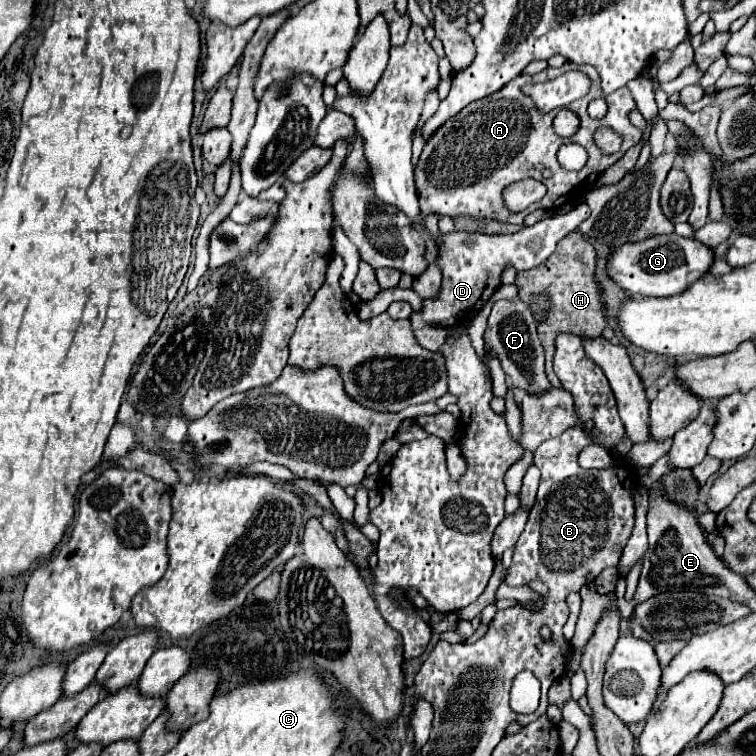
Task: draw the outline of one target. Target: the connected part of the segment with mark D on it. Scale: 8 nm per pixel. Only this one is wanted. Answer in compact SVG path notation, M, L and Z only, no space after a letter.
M576 207L570 213L562 217L550 217L544 221L538 221L532 227L526 227L512 235L484 235L484 233L470 233L470 231L452 231L442 233L440 237L432 237L436 243L436 265L442 271L442 285L436 297L422 299L422 307L418 311L412 311L410 325L412 329L422 329L428 325L436 327L458 327L466 325L482 307L484 303L494 295L494 291L500 287L500 279L506 267L514 267L520 271L530 271L542 263L554 253L556 243L568 235L570 231L576 231L578 225L590 215L588 207Z

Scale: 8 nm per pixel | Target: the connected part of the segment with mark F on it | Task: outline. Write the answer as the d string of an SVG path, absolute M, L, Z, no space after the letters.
M496 301L492 307L492 313L488 317L488 329L484 331L484 341L492 347L492 351L498 355L504 373L508 381L524 391L546 391L550 387L546 375L544 375L544 349L540 345L536 323L532 319L530 309L520 301Z

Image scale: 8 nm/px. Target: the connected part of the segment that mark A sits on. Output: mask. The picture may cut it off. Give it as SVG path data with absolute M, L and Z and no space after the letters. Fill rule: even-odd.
M566 61L560 69L544 69L536 75L518 75L516 79L512 79L506 87L502 87L502 91L496 91L494 95L488 95L484 99L478 99L474 103L470 103L468 107L464 107L458 115L454 115L454 119L448 119L436 133L434 139L430 139L430 143L424 145L424 151L420 155L418 167L416 167L416 187L418 187L418 197L420 197L420 209L422 209L422 217L426 217L428 213L438 213L438 215L472 215L472 217L494 217L498 221L506 221L506 223L522 223L524 217L528 213L532 213L534 209L556 209L560 205L572 203L572 199L580 199L584 191L588 191L594 181L616 161L620 161L624 157L624 153L636 145L642 137L642 131L638 127L634 127L628 119L630 111L636 109L636 101L632 99L632 93L628 87L622 87L614 93L610 93L606 97L608 103L608 113L604 119L590 119L590 115L586 113L588 103L592 99L602 97L602 89L600 89L600 77L598 71L592 65L576 65L576 69L584 71L590 79L592 79L592 89L584 99L572 101L568 105L570 111L576 111L580 115L580 131L570 137L570 143L578 143L588 151L588 163L584 165L584 169L580 171L566 171L558 165L556 161L556 151L562 143L568 143L568 139L560 139L554 129L552 129L552 119L558 113L556 109L550 113L540 113L532 99L528 95L524 95L522 87L536 83L536 81L550 81L556 79L560 73L564 73L566 69L574 69L572 61ZM600 125L608 125L614 127L624 143L622 149L614 155L602 155L600 149L594 143L594 129ZM526 177L534 177L538 181L542 181L548 187L548 193L544 195L544 199L540 199L538 203L534 203L532 207L512 213L508 211L502 193L504 189L520 179Z

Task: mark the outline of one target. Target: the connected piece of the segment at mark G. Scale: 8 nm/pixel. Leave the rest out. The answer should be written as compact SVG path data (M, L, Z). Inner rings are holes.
M658 235L642 243L628 243L616 247L608 259L610 277L626 289L630 295L646 297L672 297L690 287L706 275L714 263L714 249L706 247L698 239L686 239L680 235Z

